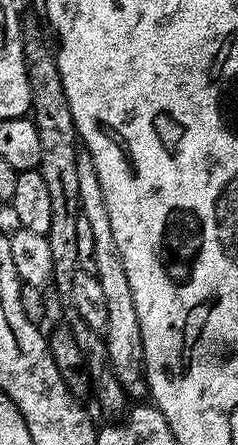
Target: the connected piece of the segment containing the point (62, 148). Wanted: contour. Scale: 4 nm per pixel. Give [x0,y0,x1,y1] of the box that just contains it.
[22,20,129,420]

